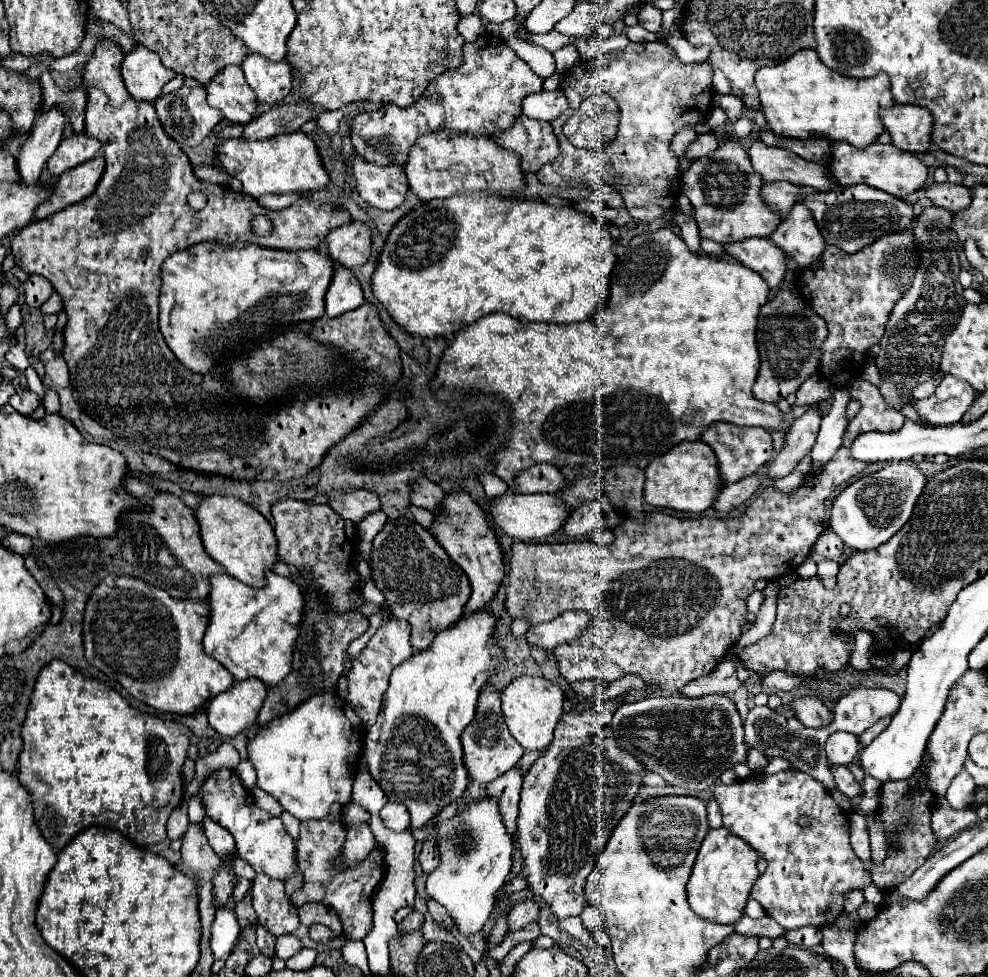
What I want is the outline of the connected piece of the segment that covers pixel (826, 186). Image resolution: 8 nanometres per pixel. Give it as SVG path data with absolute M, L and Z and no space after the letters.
M753 140L747 152L751 156L753 170L759 172L765 182L787 180L791 184L811 186L817 190L831 190L837 186L825 164L803 160L785 148L767 146L761 140Z

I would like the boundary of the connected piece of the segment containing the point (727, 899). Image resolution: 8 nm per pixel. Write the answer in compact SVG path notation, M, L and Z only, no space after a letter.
M727 828L709 830L699 848L699 854L687 884L691 910L695 910L699 918L705 918L717 924L733 924L735 920L739 920L739 916L743 914L745 902L749 898L751 886L759 876L757 858L759 854L739 836L733 836L731 832L727 832Z

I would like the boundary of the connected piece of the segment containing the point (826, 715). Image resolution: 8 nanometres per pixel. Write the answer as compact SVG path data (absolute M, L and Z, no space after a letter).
M801 696L801 698L793 698L789 708L793 710L795 718L809 728L823 728L831 722L831 710L819 700L819 698L811 698L811 696Z

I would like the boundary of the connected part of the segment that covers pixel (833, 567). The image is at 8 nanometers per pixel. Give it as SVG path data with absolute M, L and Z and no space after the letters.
M819 562L817 568L819 568L819 578L821 578L823 586L825 588L833 588L835 586L835 574L839 570L839 564L837 562Z

